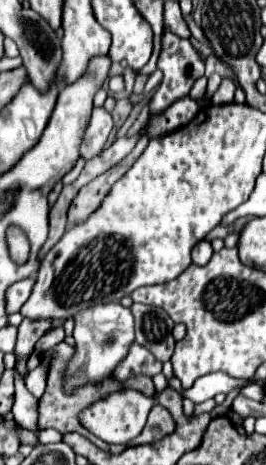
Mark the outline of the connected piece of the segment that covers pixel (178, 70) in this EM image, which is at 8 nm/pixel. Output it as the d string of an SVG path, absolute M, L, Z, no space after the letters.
M171 31L163 33L163 47L157 67L163 71L163 81L149 103L151 115L161 115L175 101L187 97L193 83L205 73L205 63L189 39L175 37Z

